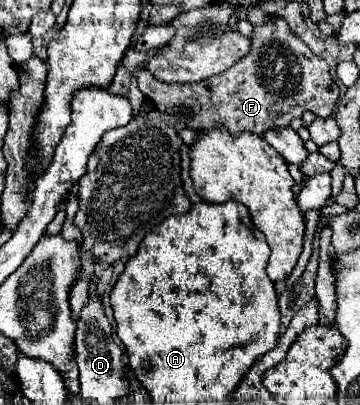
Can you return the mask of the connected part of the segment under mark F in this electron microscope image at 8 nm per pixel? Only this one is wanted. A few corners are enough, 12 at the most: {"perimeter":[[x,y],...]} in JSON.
{"perimeter":[[284,18],[254,24],[248,56],[196,84],[140,70],[188,128],[264,134],[334,112],[328,64]]}

